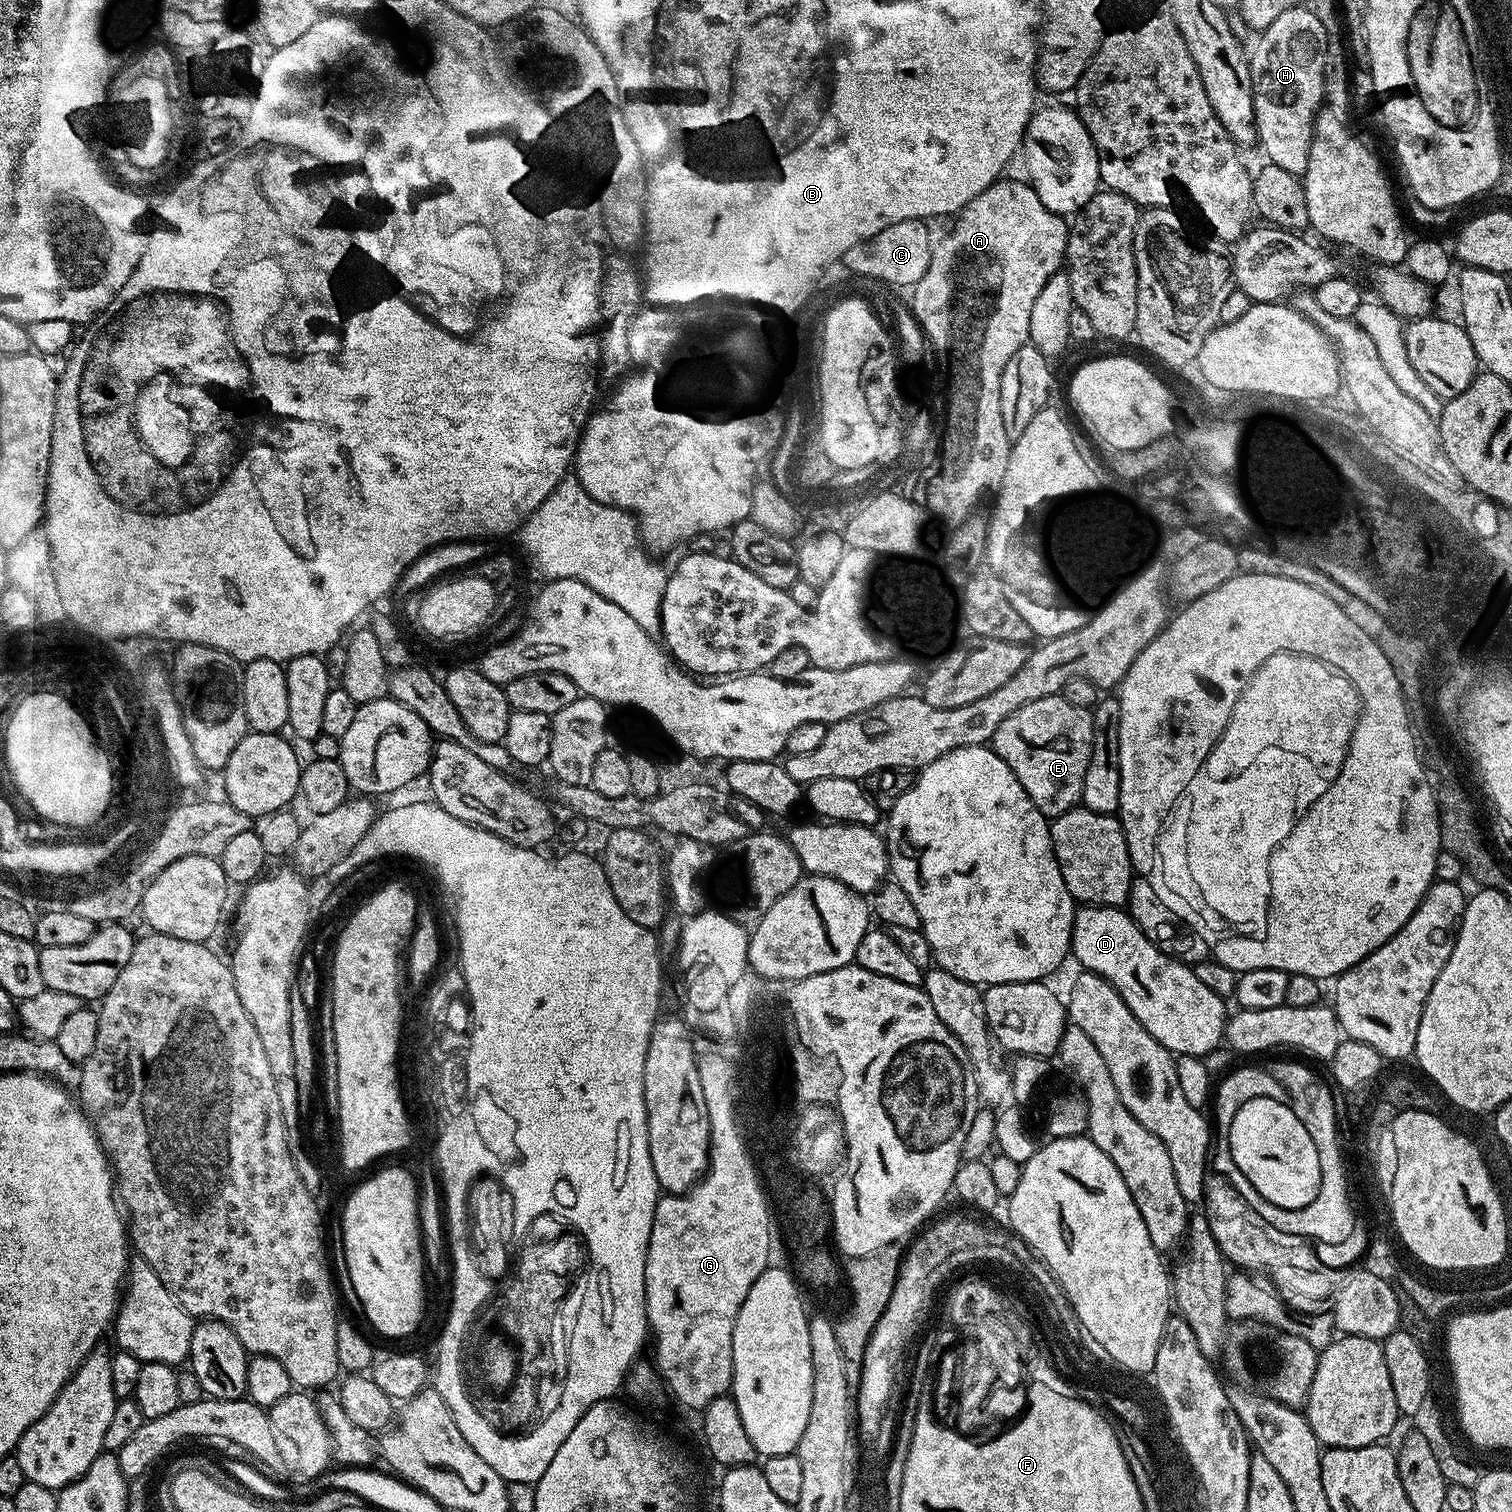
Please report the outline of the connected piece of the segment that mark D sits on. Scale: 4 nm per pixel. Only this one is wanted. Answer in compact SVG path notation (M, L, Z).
M1077 907L1076 917L1072 923L1070 952L1074 960L1076 956L1081 969L1093 972L1103 980L1109 980L1116 987L1126 1006L1130 1006L1134 1018L1138 1018L1144 1029L1169 1052L1176 1056L1202 1058L1207 1052L1221 1047L1226 1036L1225 997L1214 994L1207 986L1202 986L1202 982L1198 982L1195 971L1189 965L1181 964L1152 945L1127 911L1119 907Z

